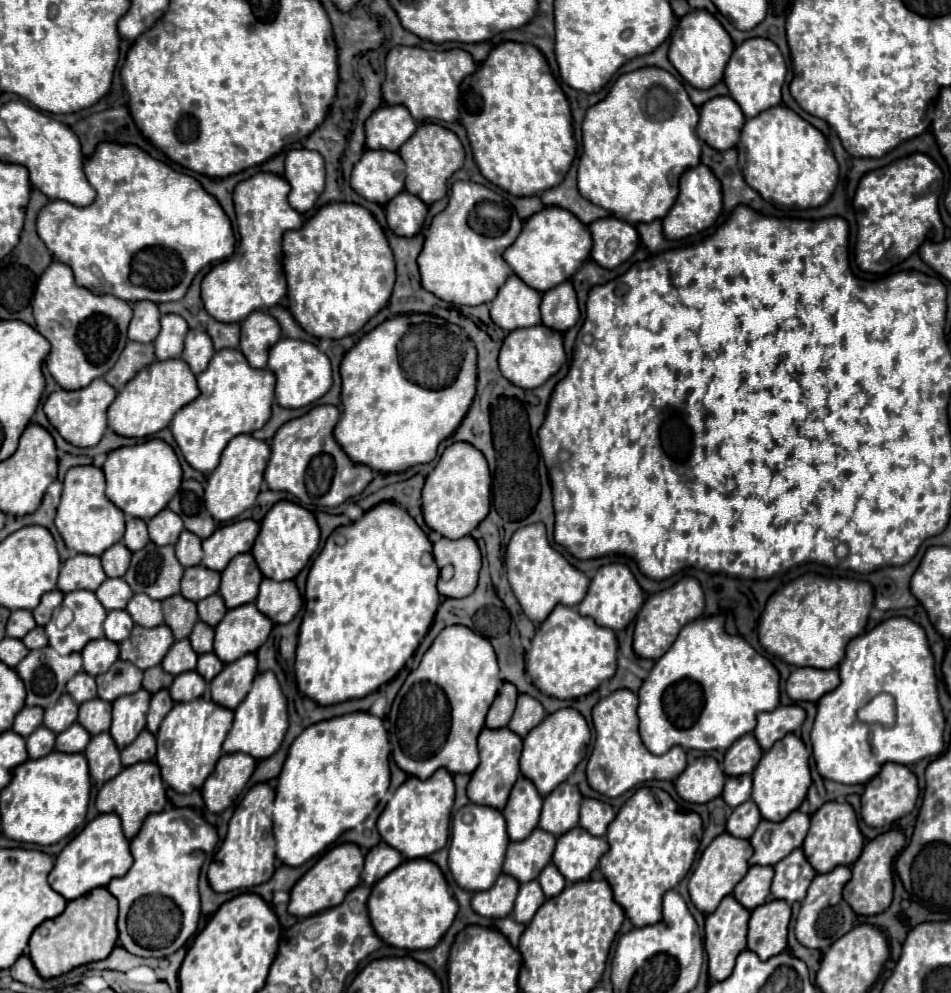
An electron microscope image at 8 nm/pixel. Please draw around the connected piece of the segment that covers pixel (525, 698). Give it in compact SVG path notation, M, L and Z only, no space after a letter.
M519 695L515 715L513 715L513 719L511 719L511 723L507 727L513 733L517 733L519 737L525 737L543 719L545 719L543 705L537 699L529 697L529 695Z

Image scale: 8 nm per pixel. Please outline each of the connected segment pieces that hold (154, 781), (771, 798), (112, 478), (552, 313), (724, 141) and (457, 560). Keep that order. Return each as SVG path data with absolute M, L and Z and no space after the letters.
M145 761L145 763L135 763L131 767L125 767L119 777L107 781L99 795L97 795L97 811L99 813L117 813L121 817L121 823L123 823L123 833L127 839L133 839L139 829L141 829L141 823L145 821L147 815L151 813L159 813L165 809L165 803L167 803L167 795L165 795L165 785L161 781L161 773L159 773L159 767L157 763L153 761Z
M789 733L787 737L779 739L769 751L765 751L753 771L753 801L757 803L761 817L767 821L783 821L789 813L799 809L809 787L809 753L805 743L795 733Z
M149 439L133 447L121 447L107 455L103 465L107 477L107 499L131 517L143 517L143 521L155 517L167 507L171 497L179 491L181 485L181 465L171 449L161 439Z
M569 281L543 293L541 319L543 319L543 325L547 325L549 329L555 329L555 331L561 331L561 333L571 329L577 323L577 319L579 319L577 295Z
M715 97L699 107L697 133L709 147L725 151L737 145L743 123L743 111L731 97Z
M461 537L461 539L439 539L433 543L433 555L439 567L453 565L455 575L449 581L441 581L437 585L439 593L443 597L461 599L475 591L479 569L481 569L481 553L473 537Z

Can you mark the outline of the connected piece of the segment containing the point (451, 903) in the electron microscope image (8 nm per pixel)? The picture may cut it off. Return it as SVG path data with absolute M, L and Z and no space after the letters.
M429 859L405 861L399 869L393 869L387 877L377 881L371 889L367 907L377 937L391 947L409 951L433 949L451 927L459 909L441 869Z

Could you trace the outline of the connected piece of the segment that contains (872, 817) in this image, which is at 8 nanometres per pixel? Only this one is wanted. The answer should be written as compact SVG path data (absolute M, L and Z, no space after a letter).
M887 763L887 765L883 765L881 773L865 785L865 793L861 795L861 817L869 827L891 825L893 821L897 821L913 811L917 797L919 797L917 777L911 773L911 769L905 765Z

